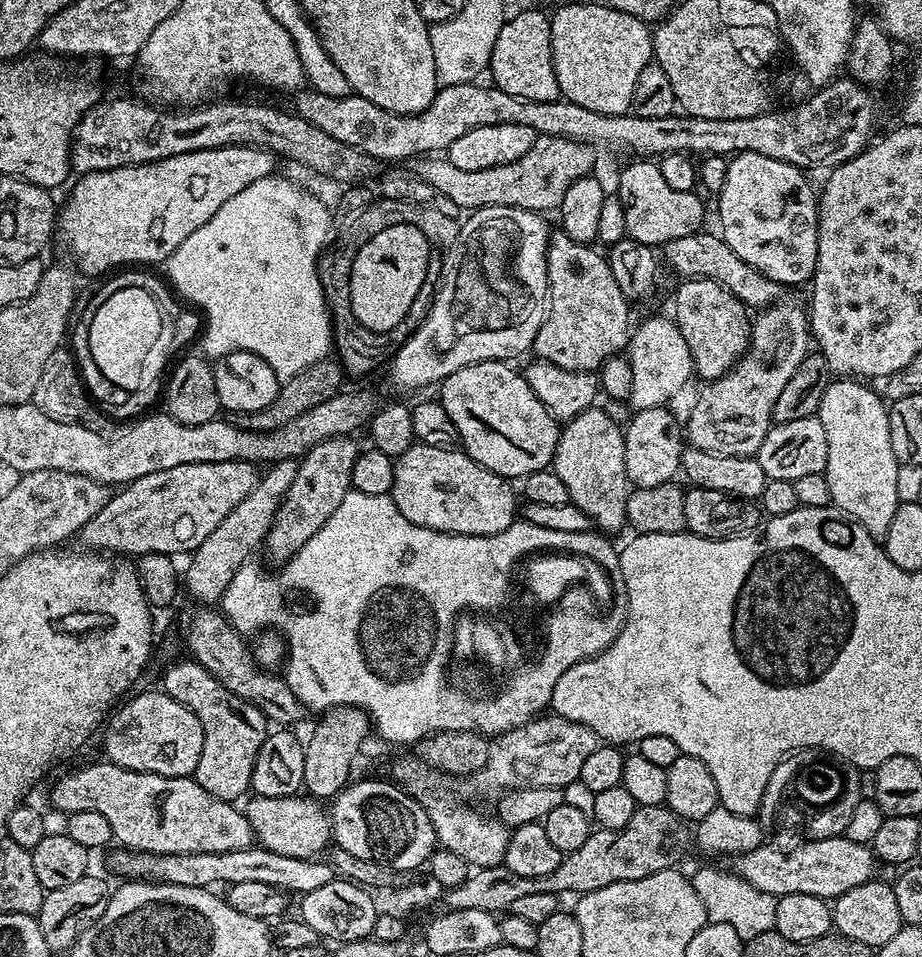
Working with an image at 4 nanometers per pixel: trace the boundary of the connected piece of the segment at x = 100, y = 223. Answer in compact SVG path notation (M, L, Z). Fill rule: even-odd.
M231 144L210 150L194 150L190 154L174 154L174 158L162 158L149 164L85 172L76 185L71 185L68 201L59 205L54 225L55 239L60 239L68 247L71 263L88 276L108 274L121 266L152 266L148 264L167 261L174 250L178 250L178 246L182 246L198 226L206 226L206 222L210 222L210 218L214 218L214 214L218 214L234 194L242 194L246 186L273 175L277 171L276 163L275 152L252 148L248 144Z

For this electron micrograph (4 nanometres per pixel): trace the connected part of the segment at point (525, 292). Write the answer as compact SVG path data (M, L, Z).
M510 206L477 208L469 216L472 217L468 221L465 219L461 223L456 244L450 249L449 256L452 257L446 260L446 263L443 265L440 287L432 301L432 308L428 311L428 317L404 341L403 346L396 351L396 355L390 361L392 380L400 388L424 388L427 384L436 386L450 374L454 374L454 370L465 368L478 362L486 362L487 360L515 361L515 356L522 355L524 351L527 353L531 349L534 338L542 326L544 317L548 314L548 305L550 303L550 285L548 283L548 238L550 227L548 228L547 222L544 221L547 219L541 213L531 212L525 208L511 208Z

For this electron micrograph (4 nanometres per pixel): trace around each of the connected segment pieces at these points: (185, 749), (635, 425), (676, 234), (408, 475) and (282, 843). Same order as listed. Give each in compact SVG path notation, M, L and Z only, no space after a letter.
M163 690L140 692L133 700L127 700L107 717L103 729L104 752L108 755L105 757L135 772L192 776L202 754L202 726L196 715L182 706L182 702L174 702Z
M671 407L633 411L632 421L624 428L626 442L626 474L632 488L662 486L677 479L681 471L680 459L686 447L686 436L682 424L676 421Z
M636 158L620 172L620 189L618 195L622 202L622 214L626 214L626 230L628 236L651 246L663 246L674 238L686 238L686 234L694 234L705 227L704 204L696 197L695 191L674 190L662 178L659 163L648 158Z
M417 442L406 450L406 454L395 457L395 462L394 486L390 495L394 506L398 506L410 522L435 532L467 536L502 534L506 526L517 523L517 489L515 492L505 477L474 462L467 452Z
M308 794L282 798L253 795L248 802L246 815L259 847L274 850L274 854L286 854L289 858L303 860L317 859L329 847L332 840L332 821L329 809L319 799L313 799Z

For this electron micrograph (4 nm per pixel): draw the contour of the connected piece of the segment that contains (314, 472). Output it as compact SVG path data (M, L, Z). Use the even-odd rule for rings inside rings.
M352 436L326 438L304 453L297 465L294 486L290 486L285 494L280 509L272 519L272 528L264 539L263 547L268 548L269 558L276 563L273 565L287 564L292 555L302 550L302 546L306 546L306 542L310 542L310 538L314 538L314 534L326 526L326 518L330 518L330 514L342 506L342 498L346 498L352 488L354 462L362 451L361 445L356 445L354 441Z

